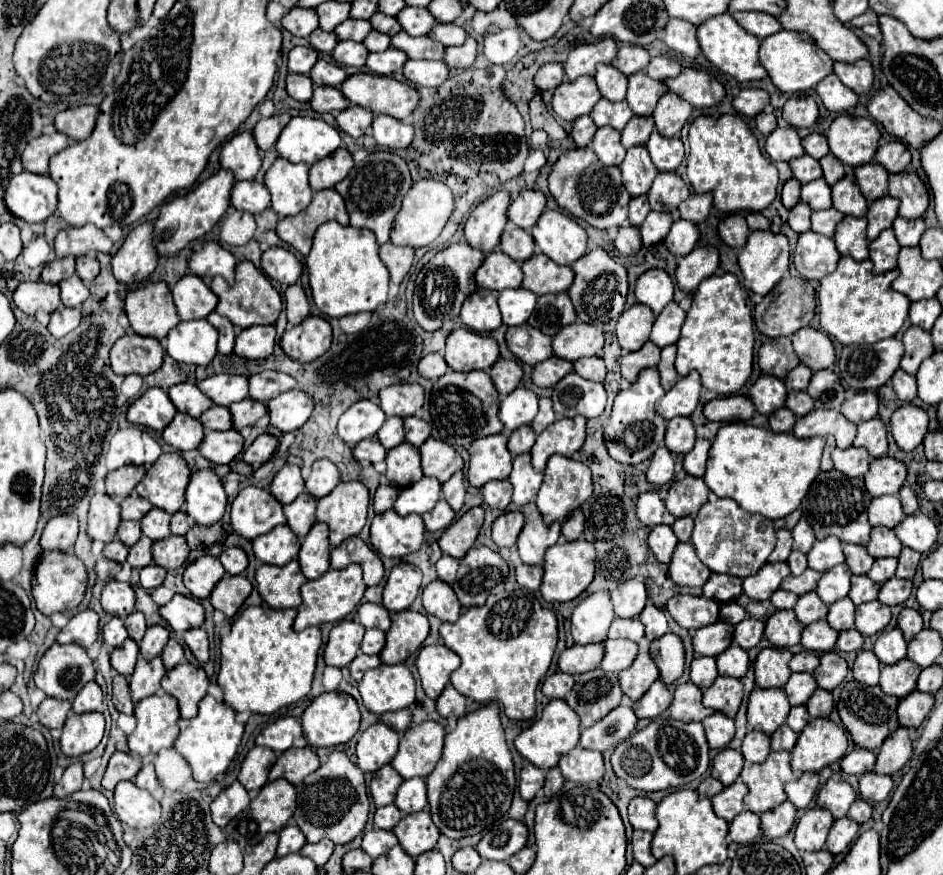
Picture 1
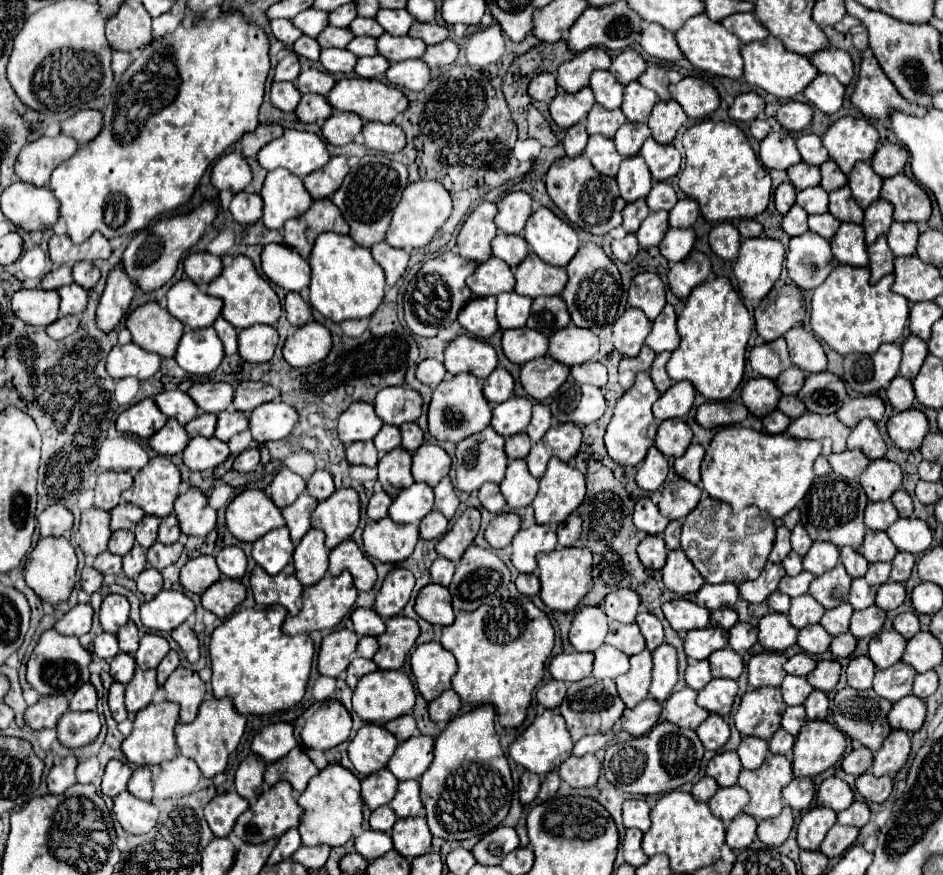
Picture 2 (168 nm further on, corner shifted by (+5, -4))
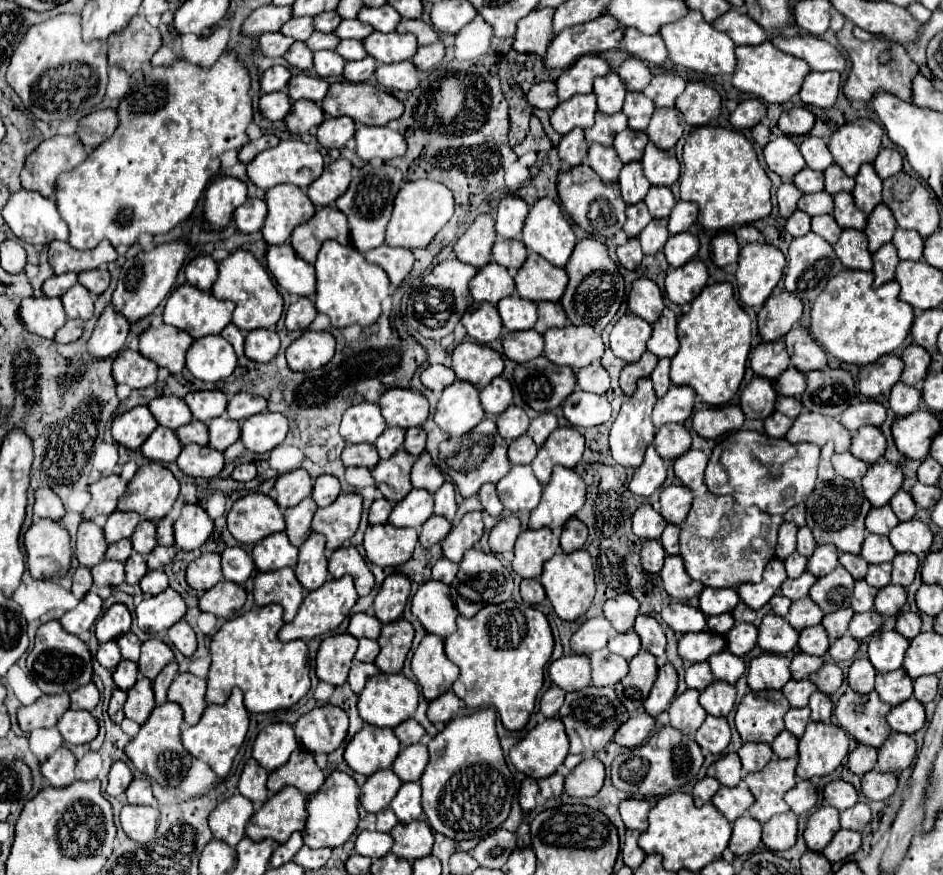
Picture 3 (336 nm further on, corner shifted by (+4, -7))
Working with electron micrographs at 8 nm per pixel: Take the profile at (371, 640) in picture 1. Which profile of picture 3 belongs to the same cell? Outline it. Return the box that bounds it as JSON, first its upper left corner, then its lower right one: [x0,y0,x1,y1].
[355,639,379,661]

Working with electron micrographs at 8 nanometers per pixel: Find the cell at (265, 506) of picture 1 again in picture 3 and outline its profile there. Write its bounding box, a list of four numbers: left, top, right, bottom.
[227,493,285,545]

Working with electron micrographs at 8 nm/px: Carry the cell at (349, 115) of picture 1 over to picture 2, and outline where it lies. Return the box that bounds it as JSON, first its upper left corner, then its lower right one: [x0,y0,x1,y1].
[322,112,364,146]

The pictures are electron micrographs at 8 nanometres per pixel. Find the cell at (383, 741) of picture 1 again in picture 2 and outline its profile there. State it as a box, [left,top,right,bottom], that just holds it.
[348,724,396,776]

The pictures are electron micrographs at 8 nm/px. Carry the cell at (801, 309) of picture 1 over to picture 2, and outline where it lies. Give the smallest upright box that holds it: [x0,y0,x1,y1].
[754,284,806,342]

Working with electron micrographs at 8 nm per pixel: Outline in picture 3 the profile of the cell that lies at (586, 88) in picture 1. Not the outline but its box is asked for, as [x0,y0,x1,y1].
[551,93,597,135]

